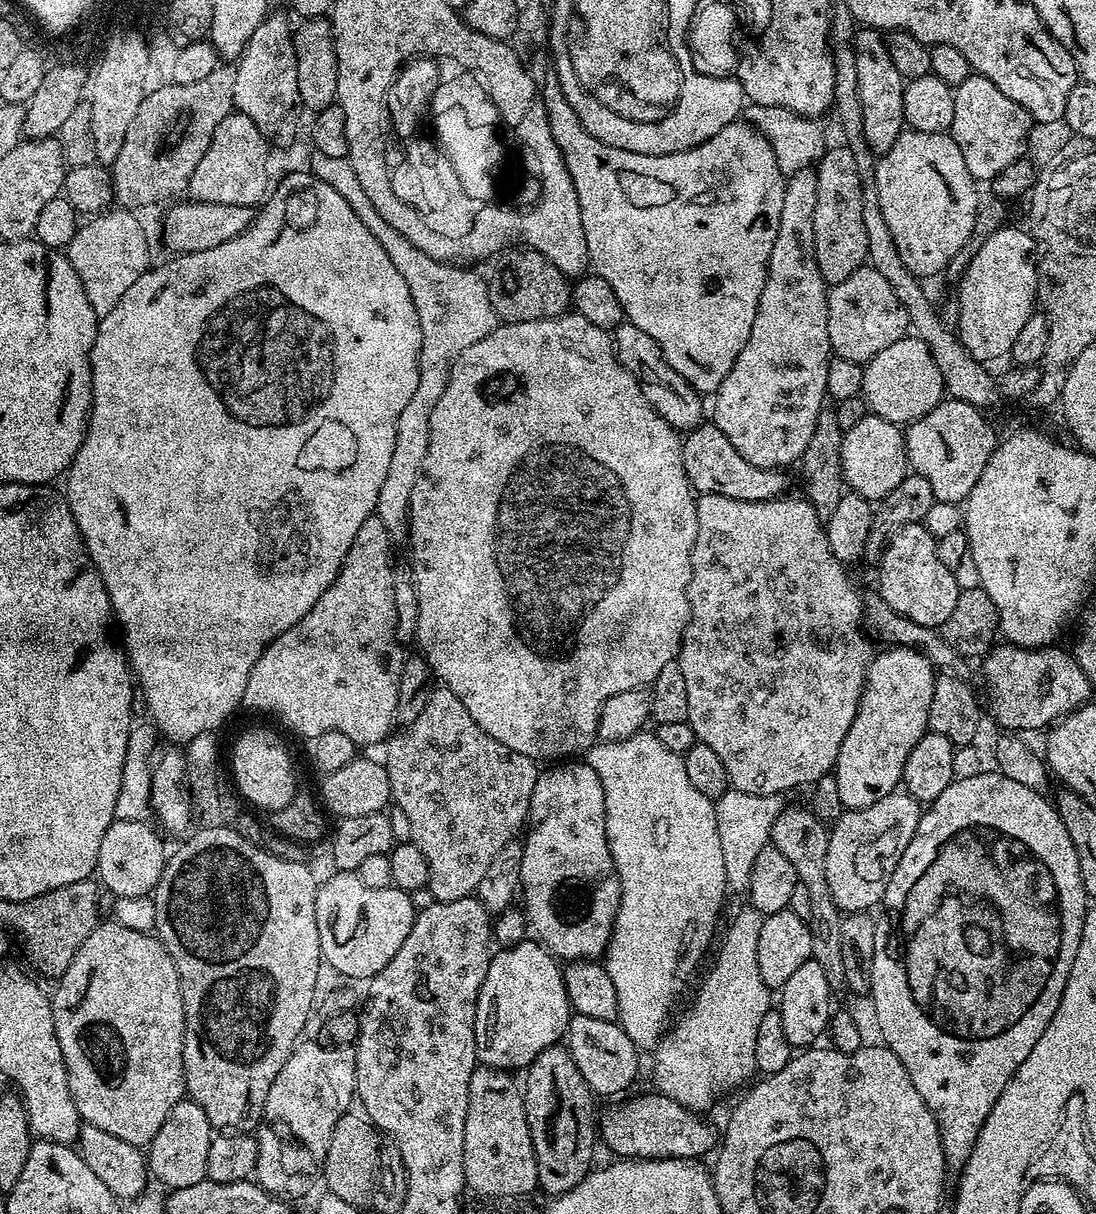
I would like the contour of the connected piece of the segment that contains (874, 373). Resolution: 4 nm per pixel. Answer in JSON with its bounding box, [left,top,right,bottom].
[860,334,946,426]

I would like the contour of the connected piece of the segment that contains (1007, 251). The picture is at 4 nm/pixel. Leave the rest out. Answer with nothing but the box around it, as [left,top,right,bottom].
[958,226,1038,362]

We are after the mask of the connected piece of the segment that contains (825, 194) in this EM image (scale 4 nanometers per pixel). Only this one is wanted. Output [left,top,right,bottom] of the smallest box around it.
[814,146,868,286]

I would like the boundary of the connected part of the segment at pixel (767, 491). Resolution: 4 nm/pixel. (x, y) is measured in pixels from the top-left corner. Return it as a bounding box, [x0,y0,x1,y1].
[681,422,788,502]

